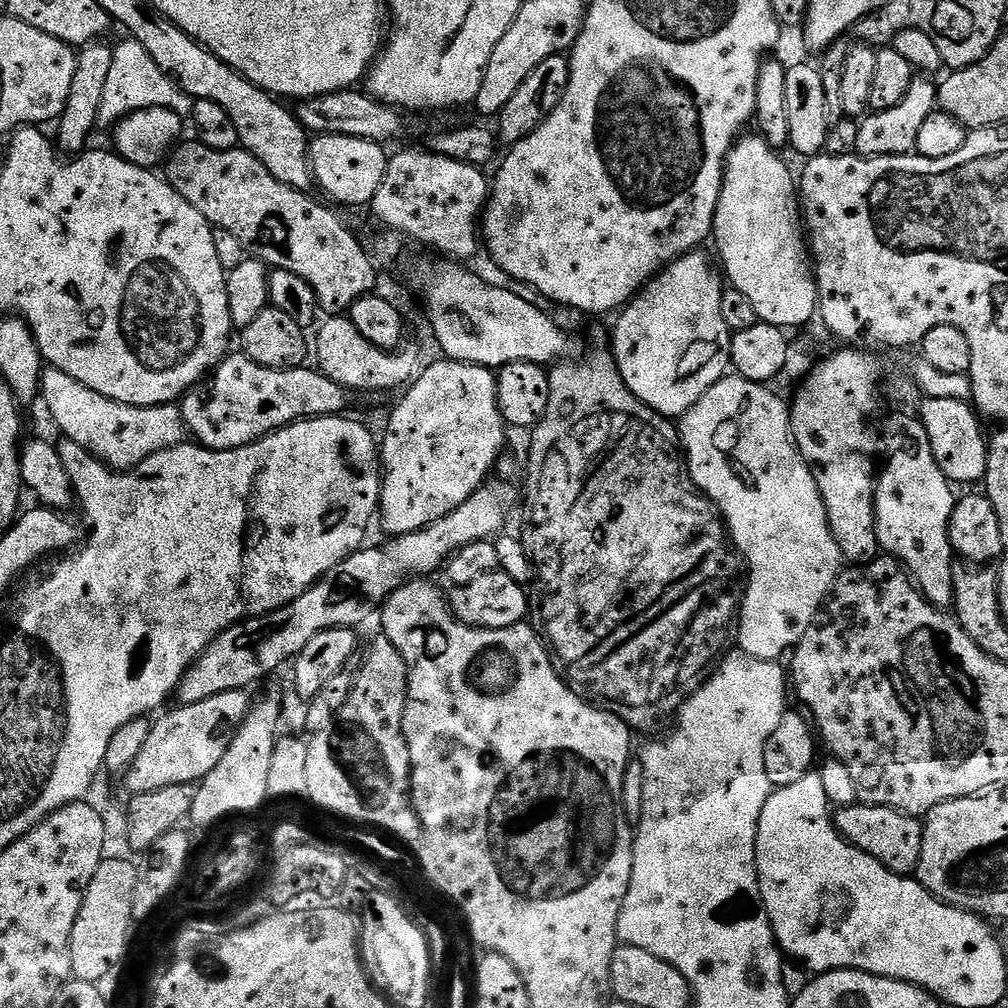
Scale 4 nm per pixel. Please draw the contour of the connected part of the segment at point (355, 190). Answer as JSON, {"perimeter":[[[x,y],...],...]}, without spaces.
{"perimeter":[[[337,132],[317,135],[308,150],[312,179],[318,188],[320,184],[321,190],[329,196],[329,201],[337,200],[338,203],[349,204],[352,208],[359,204],[371,205],[374,194],[378,194],[378,186],[382,186],[382,178],[386,178],[390,156],[389,153],[384,153],[384,148],[383,143],[375,140],[343,136]]]}

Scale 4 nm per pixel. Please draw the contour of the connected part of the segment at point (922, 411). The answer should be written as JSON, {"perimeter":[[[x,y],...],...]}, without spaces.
{"perimeter":[[[896,374],[884,384],[884,391],[898,404],[918,406],[917,419],[920,420],[930,440],[938,468],[949,483],[972,484],[983,481],[986,470],[987,439],[980,428],[981,421],[975,409],[967,402],[952,398],[934,398],[923,395],[911,375]]]}

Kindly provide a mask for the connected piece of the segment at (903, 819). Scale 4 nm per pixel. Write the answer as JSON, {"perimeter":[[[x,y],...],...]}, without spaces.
{"perimeter":[[[855,803],[839,809],[834,816],[834,827],[841,837],[853,848],[870,854],[872,860],[878,861],[889,873],[911,877],[918,866],[922,854],[923,823],[915,816],[905,816],[893,808],[879,808],[873,804]]]}

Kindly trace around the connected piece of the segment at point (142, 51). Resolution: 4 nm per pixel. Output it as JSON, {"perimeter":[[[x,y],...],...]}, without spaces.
{"perimeter":[[[124,38],[120,45],[112,49],[113,61],[107,75],[105,90],[102,93],[99,110],[99,123],[115,125],[117,122],[143,108],[169,108],[181,118],[191,117],[193,97],[180,89],[175,79],[160,69],[158,62],[146,54],[146,46],[131,38]]]}

